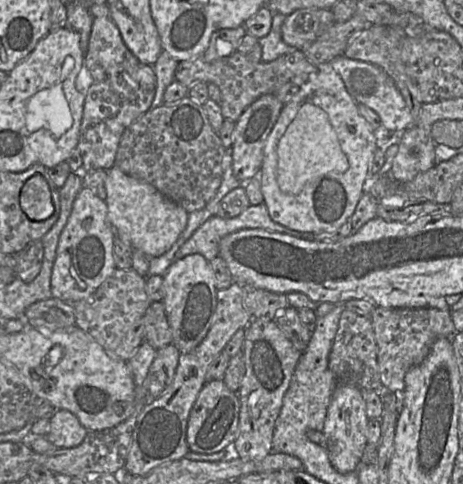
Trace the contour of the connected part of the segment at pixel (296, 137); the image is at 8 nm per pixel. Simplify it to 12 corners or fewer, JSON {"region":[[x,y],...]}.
{"region":[[306,103],[278,144],[289,194],[349,164],[328,114]]}

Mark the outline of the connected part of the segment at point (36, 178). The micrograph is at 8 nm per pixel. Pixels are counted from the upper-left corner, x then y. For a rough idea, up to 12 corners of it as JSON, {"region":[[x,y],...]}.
{"region":[[34,174],[20,193],[20,206],[35,221],[52,216],[52,190]]}

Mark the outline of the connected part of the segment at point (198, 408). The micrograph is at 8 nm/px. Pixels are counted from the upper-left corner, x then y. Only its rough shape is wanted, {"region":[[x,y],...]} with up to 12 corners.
{"region":[[206,382],[189,414],[189,450],[213,454],[238,434],[238,394]]}

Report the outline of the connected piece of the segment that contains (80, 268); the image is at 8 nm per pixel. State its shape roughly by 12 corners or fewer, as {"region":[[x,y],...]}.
{"region":[[82,187],[64,227],[52,297],[74,304],[117,268],[108,207]]}

